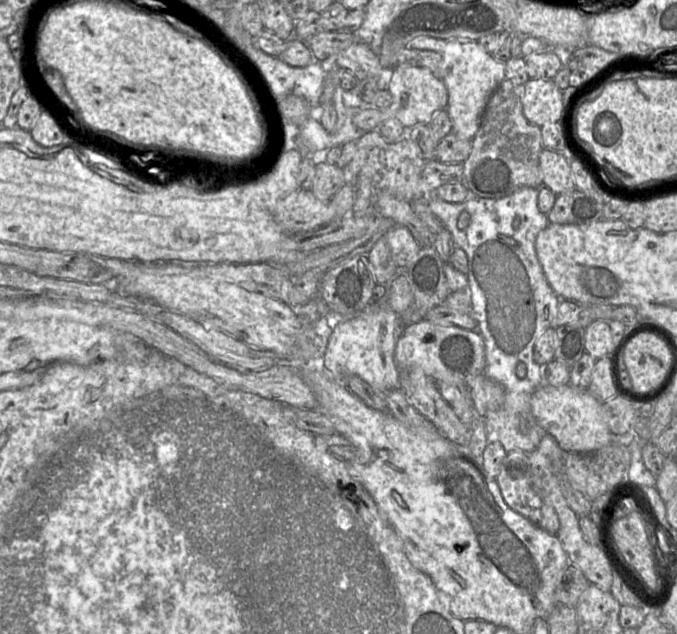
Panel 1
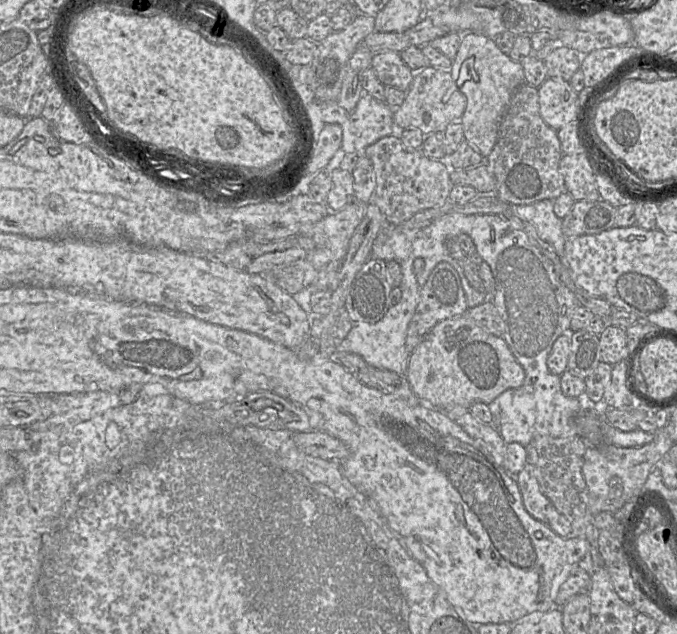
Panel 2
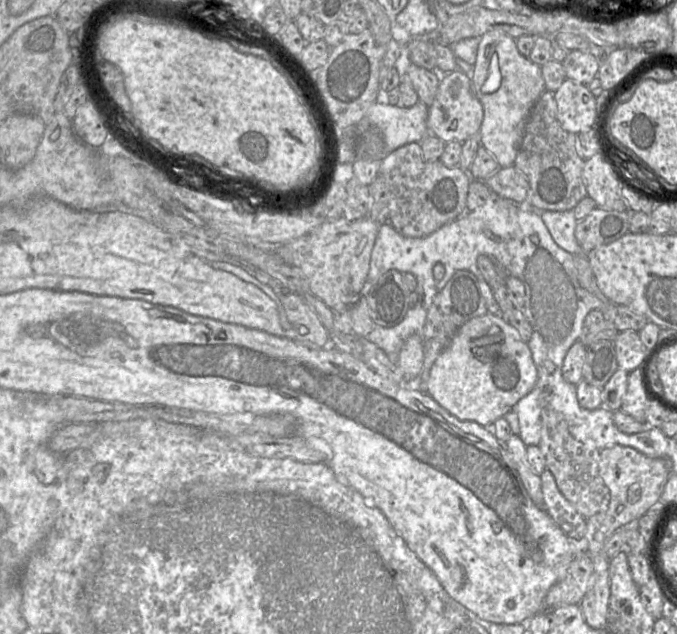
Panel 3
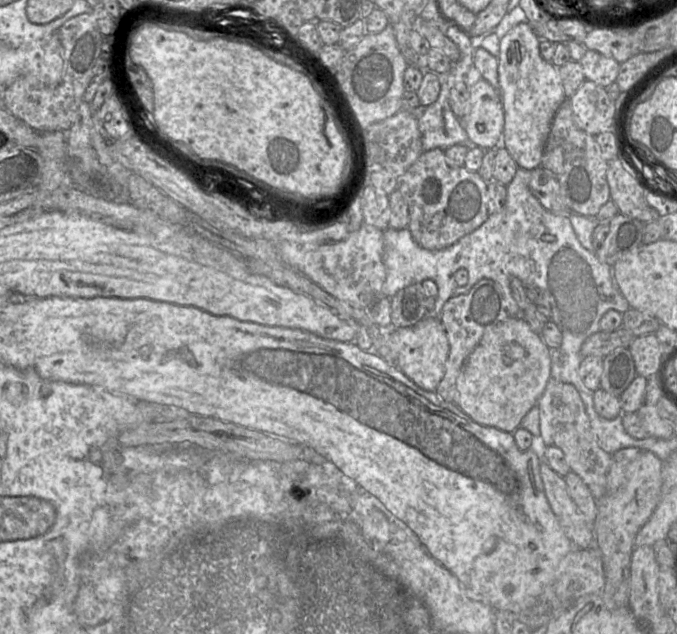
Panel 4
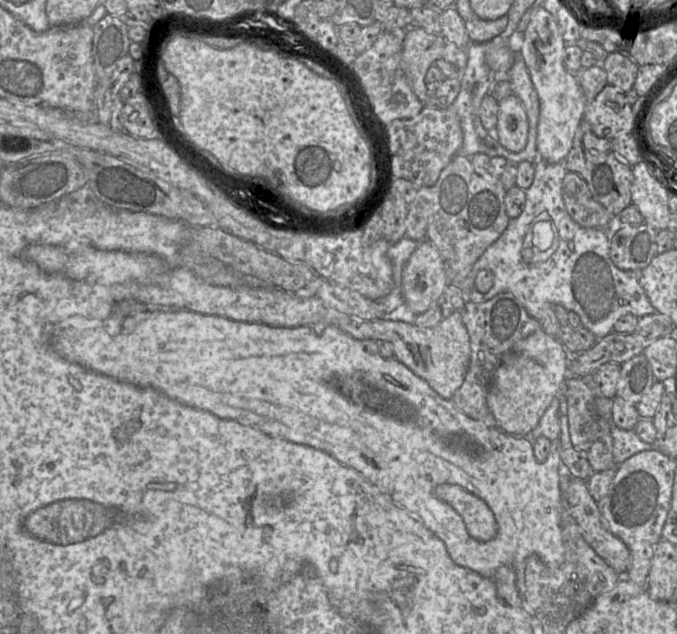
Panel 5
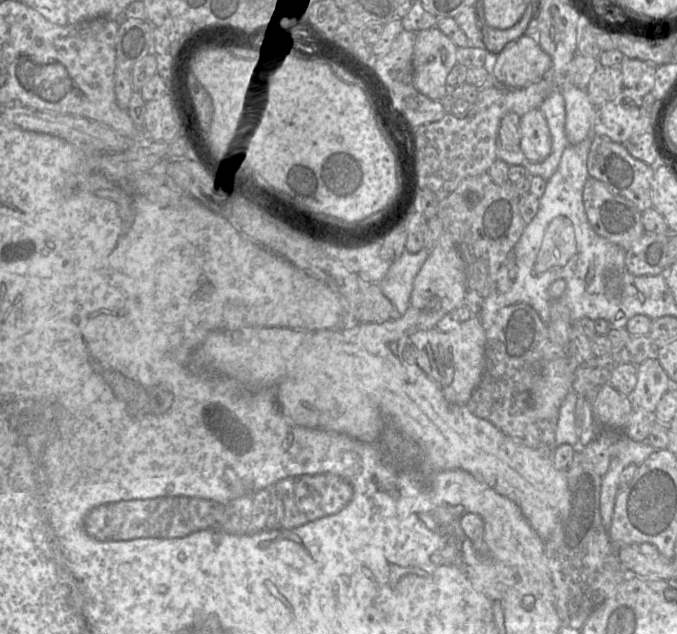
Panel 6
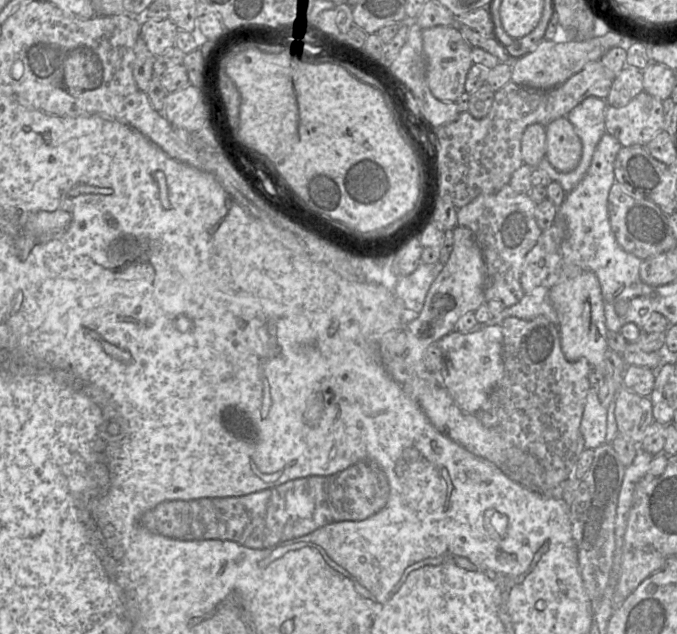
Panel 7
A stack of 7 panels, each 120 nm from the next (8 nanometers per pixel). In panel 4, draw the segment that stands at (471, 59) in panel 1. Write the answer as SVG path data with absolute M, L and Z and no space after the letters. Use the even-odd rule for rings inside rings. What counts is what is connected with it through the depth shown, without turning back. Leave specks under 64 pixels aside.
M521 22L499 41L497 92L504 110L502 147L523 171L539 168L552 120L566 101L557 67L540 55L540 38L527 22Z

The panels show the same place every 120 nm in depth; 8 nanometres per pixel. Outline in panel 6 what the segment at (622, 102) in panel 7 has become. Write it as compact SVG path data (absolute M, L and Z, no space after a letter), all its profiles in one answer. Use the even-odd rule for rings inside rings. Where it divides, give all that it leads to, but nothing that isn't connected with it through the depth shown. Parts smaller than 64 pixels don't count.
M620 66L598 67L585 91L591 102L599 107L613 100L624 88Z

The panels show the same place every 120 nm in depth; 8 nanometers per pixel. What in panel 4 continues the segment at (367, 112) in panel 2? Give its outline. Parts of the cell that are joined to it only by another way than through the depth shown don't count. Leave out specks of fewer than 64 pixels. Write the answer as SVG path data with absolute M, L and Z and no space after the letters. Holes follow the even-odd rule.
M437 99L433 104L412 109L410 113L418 122L424 151L435 148L445 150L454 145L474 146L469 143L461 120L453 113L449 100L441 102Z

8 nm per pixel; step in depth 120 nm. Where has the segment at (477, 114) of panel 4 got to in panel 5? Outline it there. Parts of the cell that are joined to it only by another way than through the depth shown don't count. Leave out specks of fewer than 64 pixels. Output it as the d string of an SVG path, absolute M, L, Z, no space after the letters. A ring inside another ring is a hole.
M511 94L504 99L496 99L494 96L493 98L498 100L499 105L496 139L510 152L523 151L528 143L529 120L522 102L515 94Z

